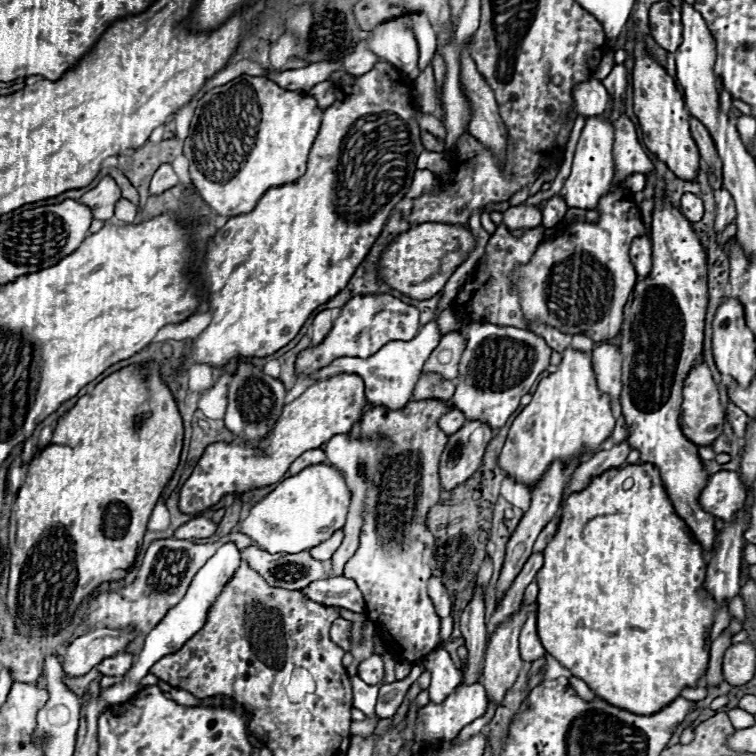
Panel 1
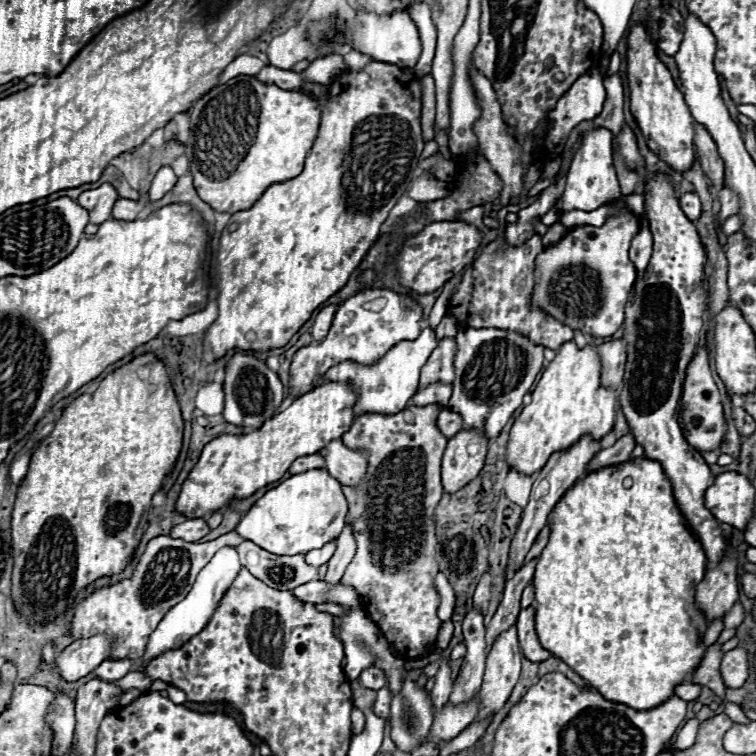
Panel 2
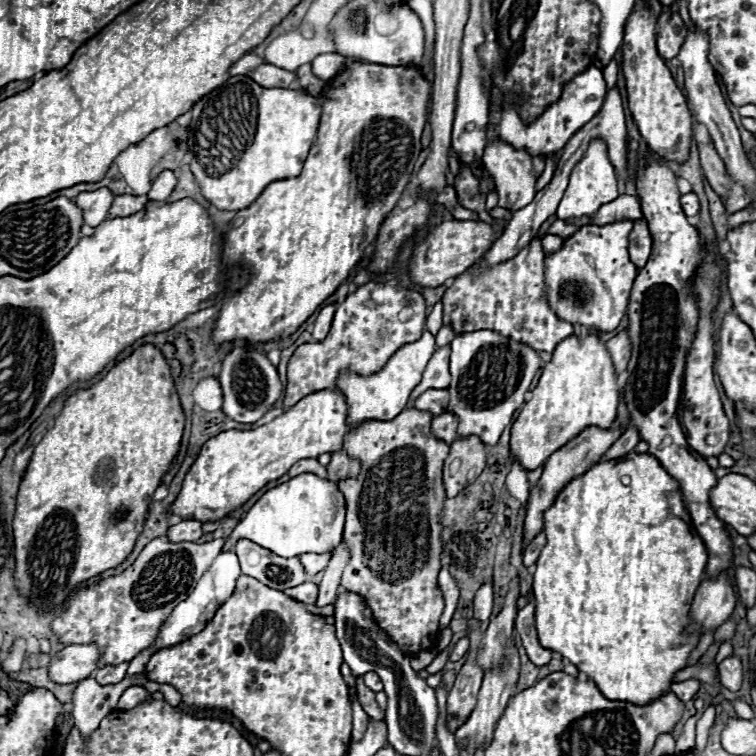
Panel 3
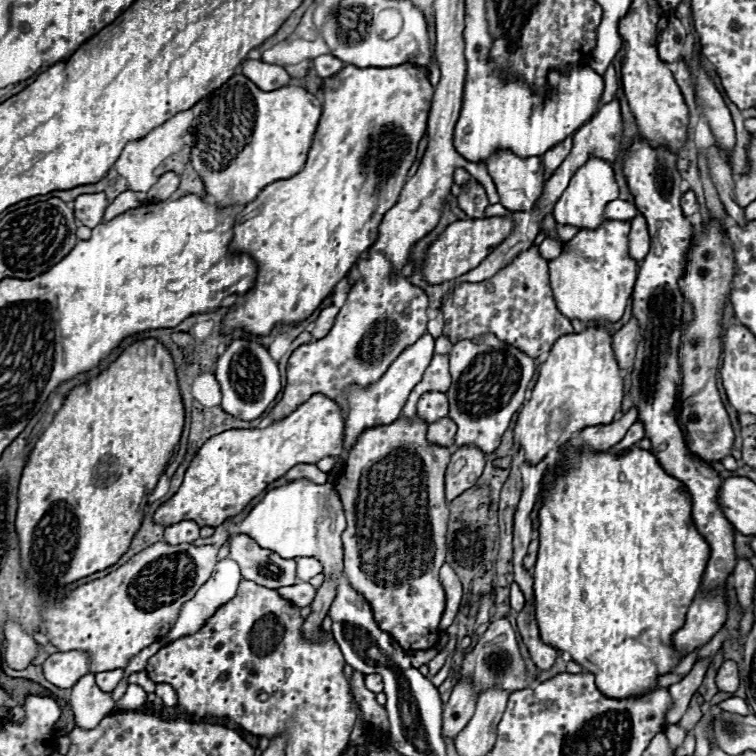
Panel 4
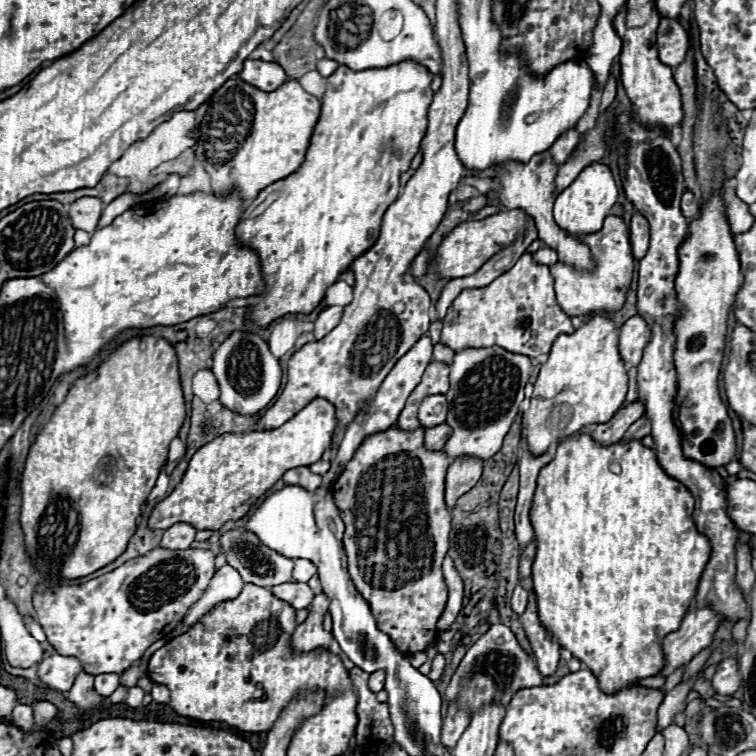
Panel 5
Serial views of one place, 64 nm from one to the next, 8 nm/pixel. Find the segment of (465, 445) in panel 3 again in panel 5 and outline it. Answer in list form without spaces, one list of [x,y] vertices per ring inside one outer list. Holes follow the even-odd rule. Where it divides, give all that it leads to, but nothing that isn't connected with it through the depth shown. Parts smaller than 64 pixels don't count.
[[[456,458],[446,474],[446,506],[452,510],[456,506],[456,500],[466,494],[482,474],[482,462],[476,462],[476,458]]]

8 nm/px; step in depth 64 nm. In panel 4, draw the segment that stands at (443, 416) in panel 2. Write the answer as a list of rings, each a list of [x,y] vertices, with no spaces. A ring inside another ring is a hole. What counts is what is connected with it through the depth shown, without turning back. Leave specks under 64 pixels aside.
[[[442,418],[440,422],[432,422],[432,426],[428,426],[428,442],[436,444],[436,446],[452,446],[452,438],[456,434],[456,424],[450,418]]]

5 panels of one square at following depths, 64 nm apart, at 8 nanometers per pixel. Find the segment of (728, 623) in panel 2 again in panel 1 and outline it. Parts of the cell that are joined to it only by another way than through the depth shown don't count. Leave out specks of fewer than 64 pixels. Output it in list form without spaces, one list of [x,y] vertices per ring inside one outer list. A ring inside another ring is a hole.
[[[736,596],[730,604],[728,604],[728,614],[730,614],[730,620],[738,620],[738,622],[744,622],[746,620],[746,614],[744,614],[744,602],[740,596]]]

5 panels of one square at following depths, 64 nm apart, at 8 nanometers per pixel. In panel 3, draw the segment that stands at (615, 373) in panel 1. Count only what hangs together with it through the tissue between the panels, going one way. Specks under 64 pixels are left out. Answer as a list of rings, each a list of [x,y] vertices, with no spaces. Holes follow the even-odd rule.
[[[624,330],[624,332],[616,334],[614,338],[610,338],[606,346],[608,346],[608,352],[612,356],[616,374],[620,374],[622,370],[626,370],[628,360],[630,360],[630,352],[632,352],[632,342],[628,338],[628,330]]]

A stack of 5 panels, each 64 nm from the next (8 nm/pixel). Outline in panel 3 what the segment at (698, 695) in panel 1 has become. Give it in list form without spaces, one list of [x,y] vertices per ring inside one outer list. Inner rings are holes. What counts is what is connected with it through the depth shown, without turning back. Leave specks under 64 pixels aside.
[[[690,678],[690,680],[686,680],[686,682],[678,682],[678,684],[672,684],[672,686],[670,686],[670,690],[678,696],[678,700],[680,700],[682,704],[686,704],[688,700],[692,700],[692,698],[694,698],[694,694],[698,692],[698,688],[700,688],[700,680],[694,680],[694,678]]]

